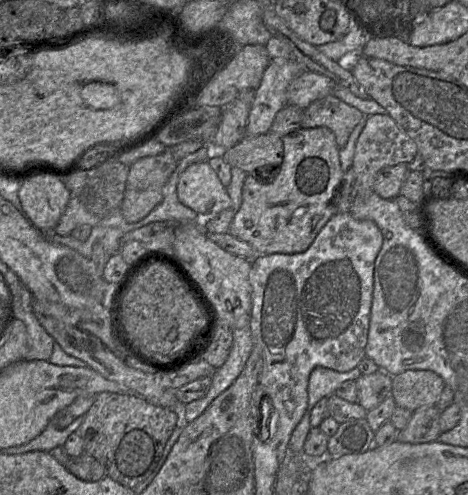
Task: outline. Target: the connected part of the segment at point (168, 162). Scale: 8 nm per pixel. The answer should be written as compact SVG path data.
M166 147L162 154L141 158L130 166L121 204L121 213L128 223L142 220L161 203L163 187L175 170L177 163L169 148Z

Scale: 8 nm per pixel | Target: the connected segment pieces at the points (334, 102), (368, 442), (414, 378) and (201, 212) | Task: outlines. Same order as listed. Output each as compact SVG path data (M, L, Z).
M330 94L313 101L303 110L301 128L326 127L333 132L338 147L342 148L363 116L358 109Z
M366 418L349 420L340 423L336 433L329 437L328 451L333 458L364 453L375 447L374 436Z
M406 370L392 377L392 396L398 407L414 412L434 405L445 385L432 370Z
M208 161L190 165L179 177L177 196L201 219L232 207L231 199Z

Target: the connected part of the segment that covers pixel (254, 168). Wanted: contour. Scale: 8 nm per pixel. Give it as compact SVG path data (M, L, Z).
M269 131L257 136L244 135L233 147L214 153L220 153L231 167L254 177L263 172L274 173L276 176L283 161L283 142L282 137Z

